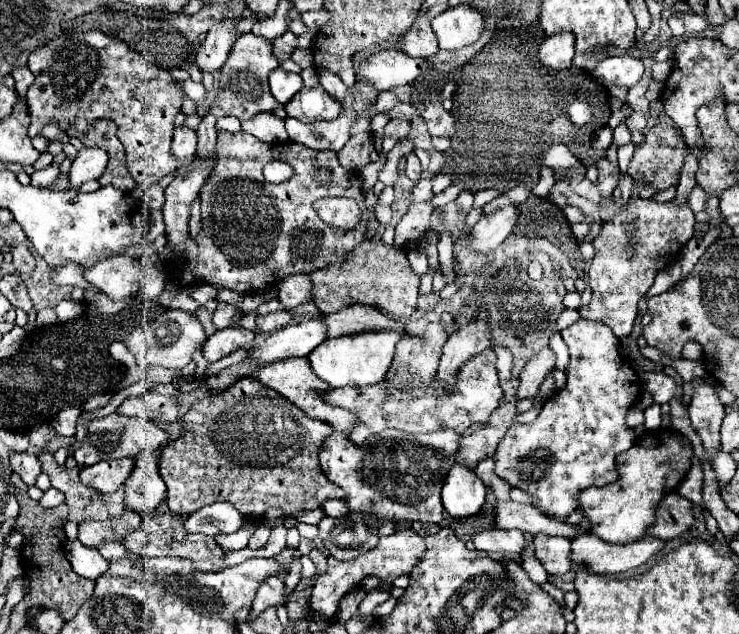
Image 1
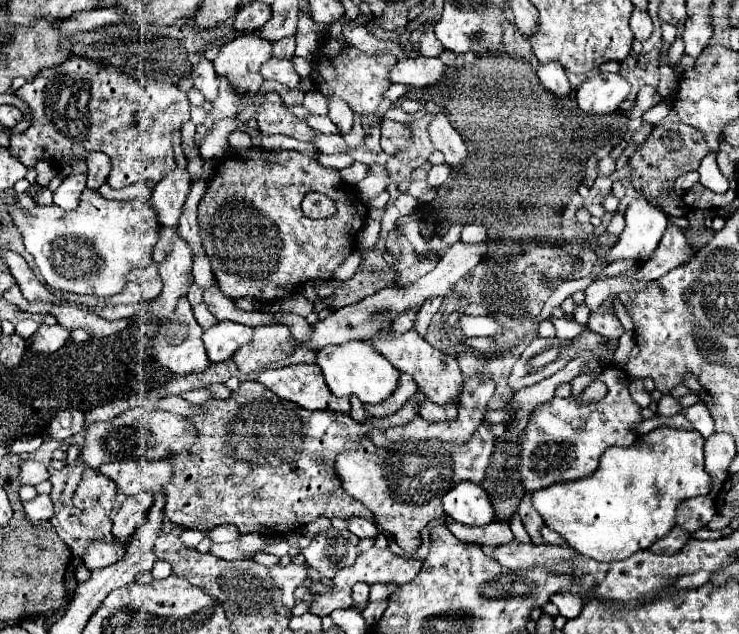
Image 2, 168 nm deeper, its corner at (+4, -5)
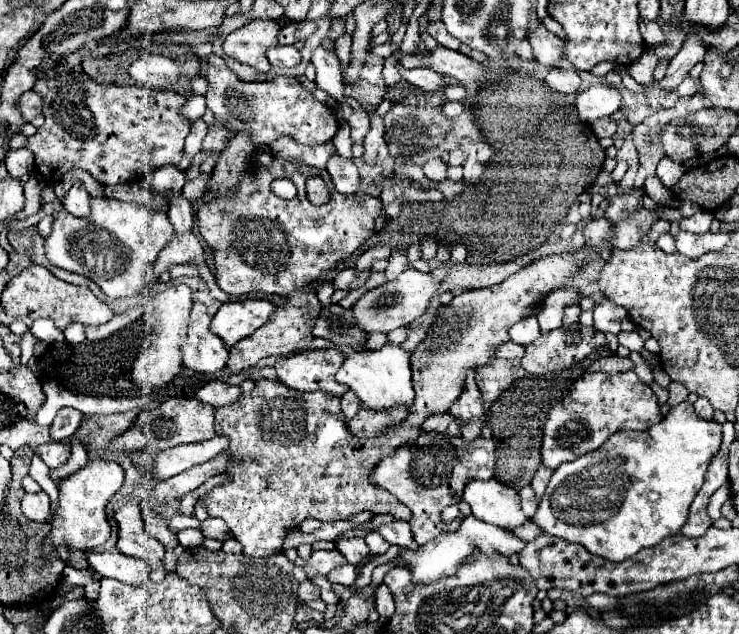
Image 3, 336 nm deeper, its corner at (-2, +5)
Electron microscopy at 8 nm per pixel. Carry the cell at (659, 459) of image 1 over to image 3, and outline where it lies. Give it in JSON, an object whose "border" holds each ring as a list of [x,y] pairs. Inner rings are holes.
{"border":[[[690,402],[672,406],[660,424],[644,430],[622,430],[604,442],[598,450],[580,456],[574,462],[560,464],[546,488],[546,494],[534,514],[534,522],[542,532],[582,544],[592,554],[612,562],[622,562],[640,548],[656,546],[668,536],[680,532],[688,518],[688,508],[704,484],[706,468],[722,444],[722,428],[714,420],[696,416]]]}

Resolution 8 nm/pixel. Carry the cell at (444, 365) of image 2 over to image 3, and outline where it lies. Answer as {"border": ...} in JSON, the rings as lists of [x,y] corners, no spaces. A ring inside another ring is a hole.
{"border":[[[470,372],[464,380],[464,392],[462,396],[452,404],[450,412],[454,416],[458,416],[462,422],[472,422],[476,418],[484,416],[484,408],[482,408],[482,394],[476,388],[474,382],[474,372]]]}

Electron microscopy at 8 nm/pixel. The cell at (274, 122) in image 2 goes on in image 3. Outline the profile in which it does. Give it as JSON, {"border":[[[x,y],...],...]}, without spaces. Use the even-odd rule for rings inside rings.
{"border":[[[208,66],[206,104],[214,116],[234,132],[248,132],[254,144],[272,144],[278,136],[292,136],[302,144],[318,146],[330,142],[338,130],[338,122],[330,108],[314,100],[308,90],[292,76],[276,76],[266,82],[240,82],[230,68]]]}

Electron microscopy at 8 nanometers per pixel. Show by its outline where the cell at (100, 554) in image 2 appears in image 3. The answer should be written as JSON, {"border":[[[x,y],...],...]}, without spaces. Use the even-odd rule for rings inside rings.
{"border":[[[118,550],[110,552],[90,552],[88,554],[90,568],[94,568],[100,576],[120,580],[124,584],[142,584],[150,578],[150,568],[140,558],[124,556]]]}

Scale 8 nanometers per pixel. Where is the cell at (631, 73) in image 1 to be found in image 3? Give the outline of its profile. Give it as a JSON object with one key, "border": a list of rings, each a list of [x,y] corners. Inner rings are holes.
{"border":[[[592,84],[576,98],[578,118],[583,124],[592,125],[602,116],[612,116],[620,108],[620,92],[608,84]]]}

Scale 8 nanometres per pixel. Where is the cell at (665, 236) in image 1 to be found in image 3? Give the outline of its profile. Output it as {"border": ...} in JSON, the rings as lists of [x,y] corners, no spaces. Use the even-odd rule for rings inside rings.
{"border":[[[635,331],[620,332],[617,337],[619,345],[626,346],[630,350],[636,350],[636,352],[640,353],[644,349],[645,341]]]}

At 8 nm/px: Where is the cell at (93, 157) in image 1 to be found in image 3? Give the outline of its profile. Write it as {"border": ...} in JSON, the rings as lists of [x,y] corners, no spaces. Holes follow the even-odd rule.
{"border":[[[82,182],[72,184],[72,188],[66,192],[62,204],[74,216],[88,216],[90,214],[90,196],[88,196]]]}

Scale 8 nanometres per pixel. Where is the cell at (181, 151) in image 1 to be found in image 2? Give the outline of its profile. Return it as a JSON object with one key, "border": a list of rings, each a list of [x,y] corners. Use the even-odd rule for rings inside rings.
{"border":[[[174,168],[170,174],[156,184],[156,188],[150,194],[150,204],[158,212],[158,220],[162,226],[178,226],[178,218],[182,214],[184,200],[190,190],[190,176],[186,168]]]}

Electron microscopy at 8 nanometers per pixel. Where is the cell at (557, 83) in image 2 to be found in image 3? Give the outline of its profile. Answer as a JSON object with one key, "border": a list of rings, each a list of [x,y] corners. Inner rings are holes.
{"border":[[[550,68],[546,74],[546,84],[556,92],[578,92],[580,90],[580,76],[576,70],[564,68]]]}

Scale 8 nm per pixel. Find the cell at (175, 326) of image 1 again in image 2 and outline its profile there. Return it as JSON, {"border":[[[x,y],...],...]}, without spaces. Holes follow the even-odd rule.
{"border":[[[182,298],[182,302],[178,304],[178,308],[174,310],[174,314],[170,314],[170,318],[162,320],[160,332],[154,338],[154,346],[152,346],[150,352],[152,352],[152,356],[156,358],[156,362],[160,366],[172,370],[174,374],[200,374],[210,364],[200,336],[202,336],[202,328],[198,326],[198,322],[194,318],[188,300]]]}

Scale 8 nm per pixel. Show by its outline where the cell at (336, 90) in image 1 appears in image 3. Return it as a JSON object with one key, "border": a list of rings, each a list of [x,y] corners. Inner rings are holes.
{"border":[[[352,108],[352,114],[348,118],[348,126],[352,130],[352,142],[362,142],[364,136],[368,134],[370,130],[370,120],[368,120],[368,114],[364,110],[356,110]]]}

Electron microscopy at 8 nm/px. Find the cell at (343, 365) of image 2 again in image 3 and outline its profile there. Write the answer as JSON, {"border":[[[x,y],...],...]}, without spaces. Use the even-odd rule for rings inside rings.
{"border":[[[384,344],[378,350],[356,350],[350,356],[344,358],[344,364],[340,366],[336,380],[340,384],[350,386],[350,390],[356,392],[362,406],[372,410],[392,408],[396,404],[404,404],[406,408],[414,400],[412,390],[412,364],[410,364],[410,352],[406,352],[398,344]]]}

